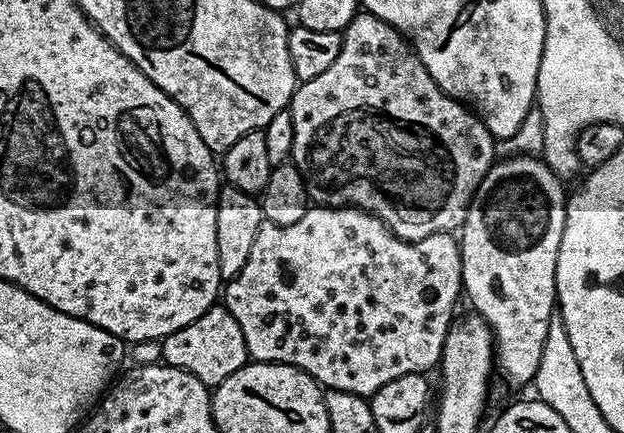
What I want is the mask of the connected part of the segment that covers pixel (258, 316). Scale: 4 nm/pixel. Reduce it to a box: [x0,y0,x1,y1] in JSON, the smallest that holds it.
[224,205,463,396]

